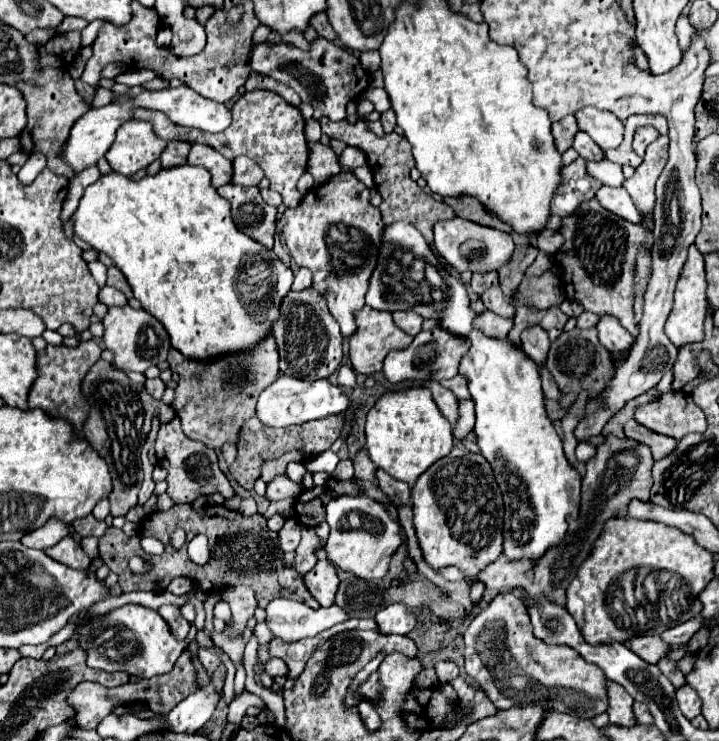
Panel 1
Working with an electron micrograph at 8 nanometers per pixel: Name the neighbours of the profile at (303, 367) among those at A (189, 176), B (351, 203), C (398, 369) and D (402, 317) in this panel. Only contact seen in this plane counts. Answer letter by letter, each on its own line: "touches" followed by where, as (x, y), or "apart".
A: touches (279, 310)
B: touches (329, 309)
C: apart
D: apart

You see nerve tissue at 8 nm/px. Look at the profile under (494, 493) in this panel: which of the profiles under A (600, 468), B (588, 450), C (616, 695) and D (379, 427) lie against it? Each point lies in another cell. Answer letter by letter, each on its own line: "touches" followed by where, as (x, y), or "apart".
A: touches (486, 565)
B: apart
C: apart
D: touches (433, 463)

